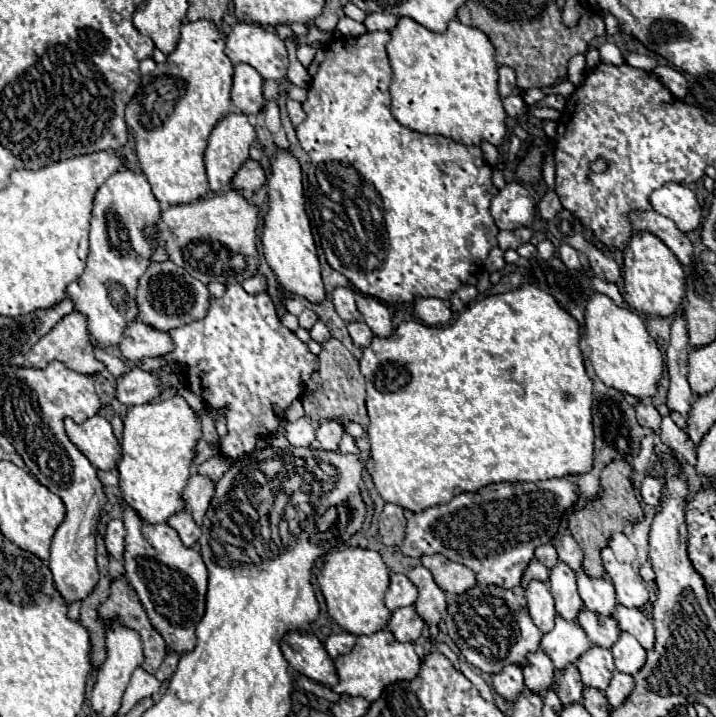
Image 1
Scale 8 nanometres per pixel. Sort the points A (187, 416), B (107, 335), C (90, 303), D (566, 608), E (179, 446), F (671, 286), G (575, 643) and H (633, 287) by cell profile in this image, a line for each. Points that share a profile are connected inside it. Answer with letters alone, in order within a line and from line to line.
A E
B C
D
F H
G

